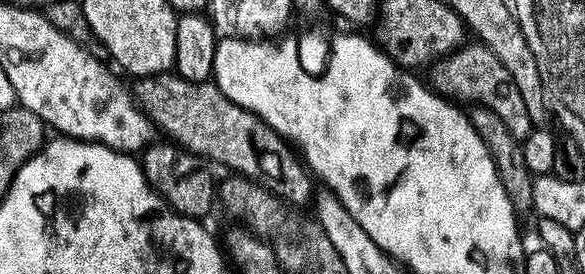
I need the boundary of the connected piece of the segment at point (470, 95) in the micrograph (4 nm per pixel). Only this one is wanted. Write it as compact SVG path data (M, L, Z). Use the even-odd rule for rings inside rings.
M481 42L463 43L462 47L450 52L429 65L429 83L433 91L454 102L467 100L467 105L487 108L500 118L504 118L504 126L512 130L517 140L523 141L532 131L532 121L528 114L528 106L524 106L524 98L520 98L520 90L516 90L516 82L512 82L512 74L504 70L500 58L492 54Z

